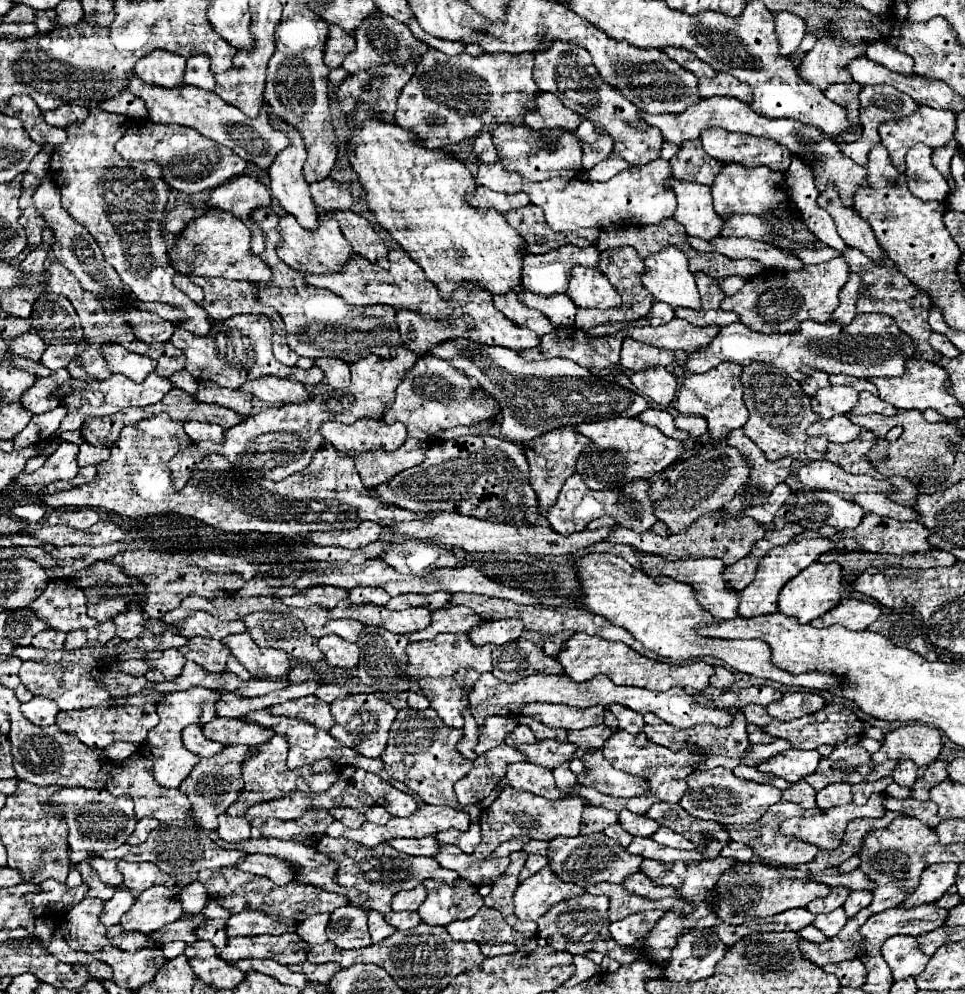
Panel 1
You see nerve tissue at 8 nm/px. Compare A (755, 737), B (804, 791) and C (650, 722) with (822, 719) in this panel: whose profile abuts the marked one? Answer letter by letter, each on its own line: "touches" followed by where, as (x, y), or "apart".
A: touches (762, 730)
B: apart
C: touches (745, 716)

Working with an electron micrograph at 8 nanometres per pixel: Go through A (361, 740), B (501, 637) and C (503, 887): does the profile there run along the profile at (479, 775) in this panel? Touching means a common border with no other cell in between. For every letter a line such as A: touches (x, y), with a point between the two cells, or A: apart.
A: apart
B: apart
C: apart

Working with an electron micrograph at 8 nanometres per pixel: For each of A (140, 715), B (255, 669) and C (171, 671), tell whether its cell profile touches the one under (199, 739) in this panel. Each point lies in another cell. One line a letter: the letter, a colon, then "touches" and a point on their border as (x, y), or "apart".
A: apart
B: apart
C: apart

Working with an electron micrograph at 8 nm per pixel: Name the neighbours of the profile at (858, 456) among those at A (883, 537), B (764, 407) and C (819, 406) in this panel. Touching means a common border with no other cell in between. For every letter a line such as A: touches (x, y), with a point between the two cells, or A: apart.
A: apart
B: touches (826, 451)
C: apart

